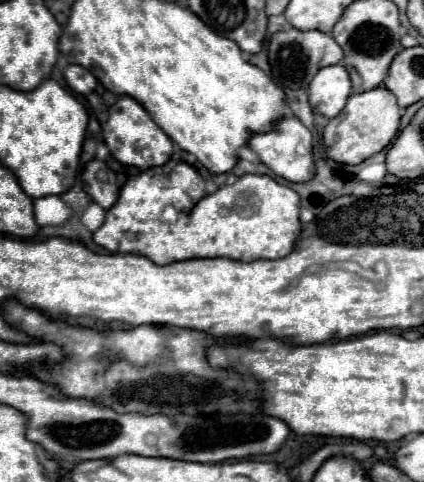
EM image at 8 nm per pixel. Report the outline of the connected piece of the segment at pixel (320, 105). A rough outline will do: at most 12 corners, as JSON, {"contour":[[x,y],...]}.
{"contour":[[341,64],[309,84],[313,112],[335,118],[351,94]]}

